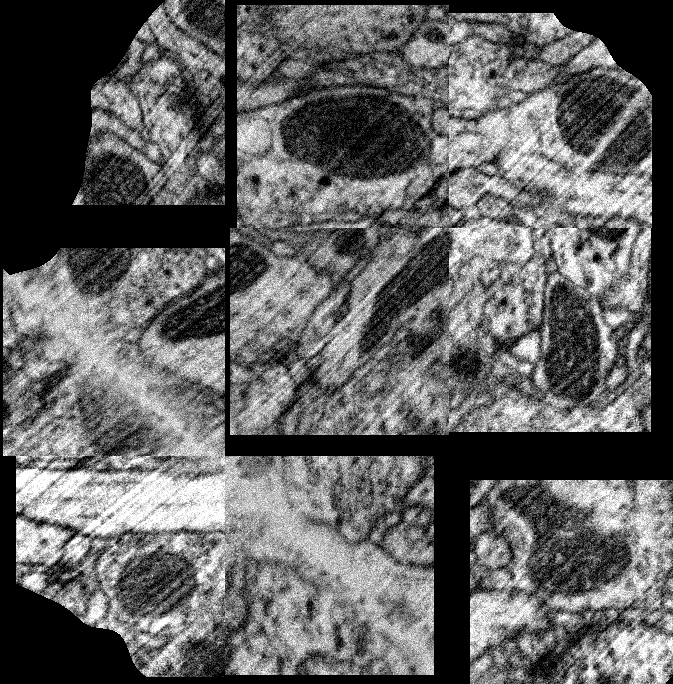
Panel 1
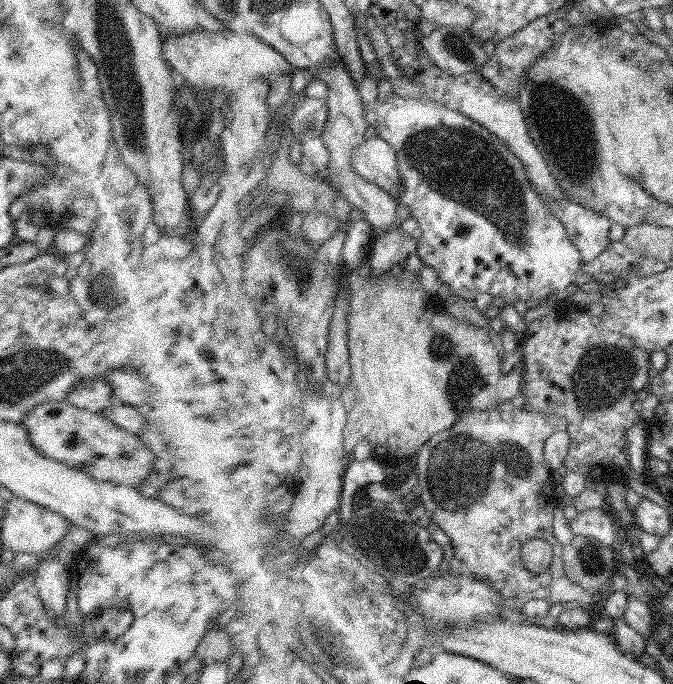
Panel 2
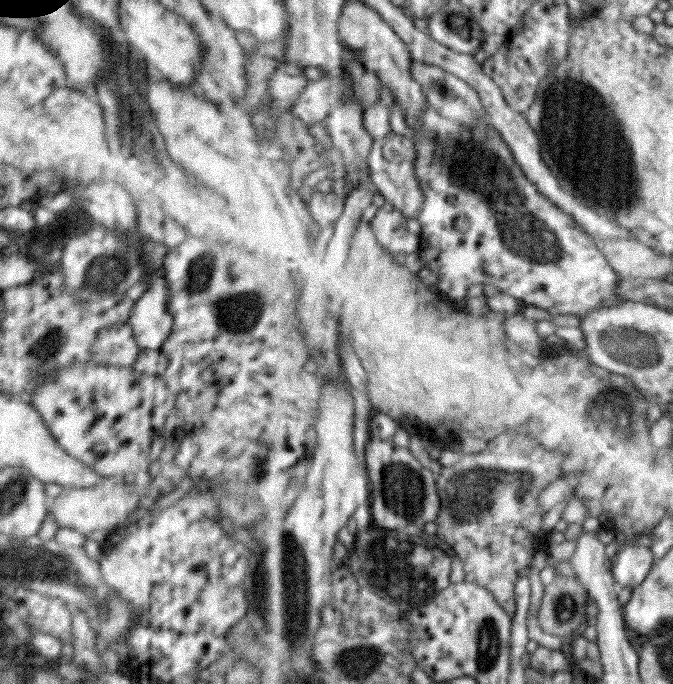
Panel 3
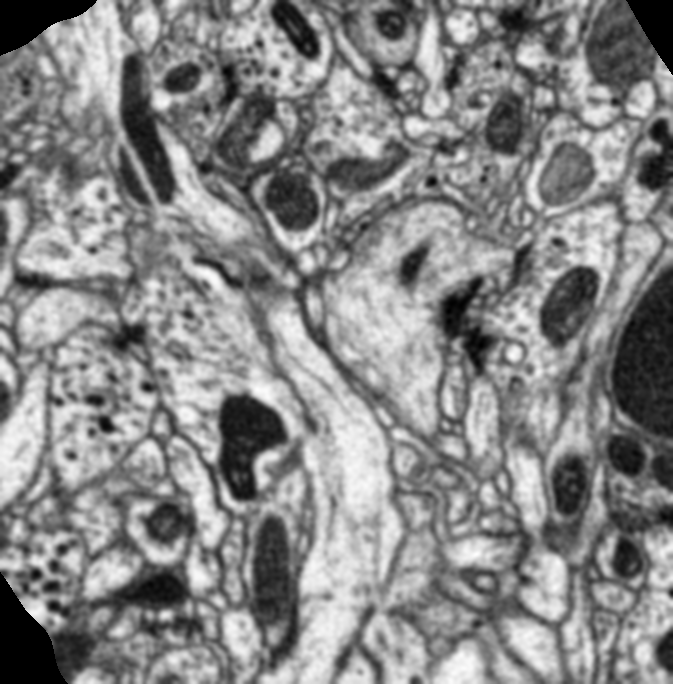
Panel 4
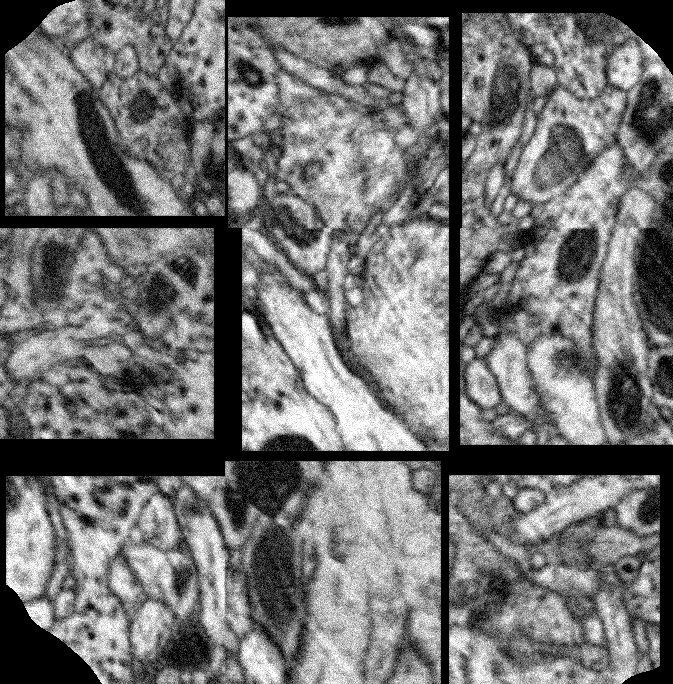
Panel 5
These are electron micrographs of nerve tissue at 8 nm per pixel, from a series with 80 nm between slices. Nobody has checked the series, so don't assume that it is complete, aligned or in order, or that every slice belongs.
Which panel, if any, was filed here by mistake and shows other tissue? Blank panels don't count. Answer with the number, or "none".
none

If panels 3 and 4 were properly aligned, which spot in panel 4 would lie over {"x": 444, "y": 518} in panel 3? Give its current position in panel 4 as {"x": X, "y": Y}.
{"x": 314, "y": 165}

